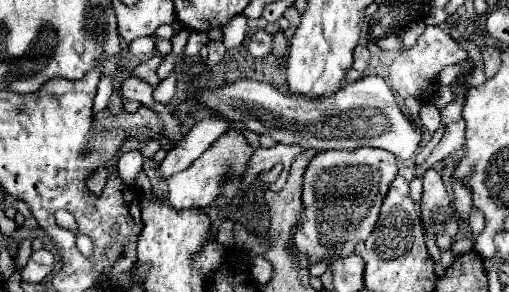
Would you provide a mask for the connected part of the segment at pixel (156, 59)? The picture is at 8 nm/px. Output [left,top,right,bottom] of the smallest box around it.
[133,52,164,87]

